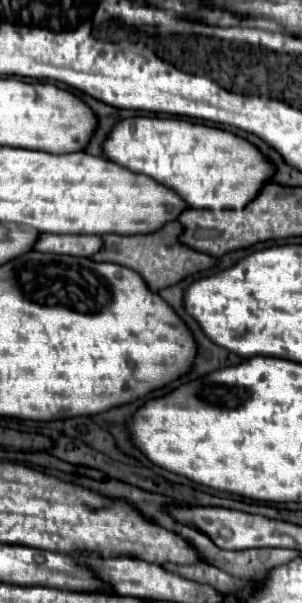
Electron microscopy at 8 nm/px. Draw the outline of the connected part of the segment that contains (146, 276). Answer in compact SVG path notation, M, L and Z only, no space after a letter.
M178 221L166 223L166 227L160 227L158 231L144 233L144 235L102 235L102 249L92 255L94 261L108 261L118 263L124 267L130 267L136 271L148 285L150 291L160 291L162 287L174 285L182 281L186 275L210 269L216 261L210 255L198 253L182 243L178 243L178 233L182 231L182 225Z

